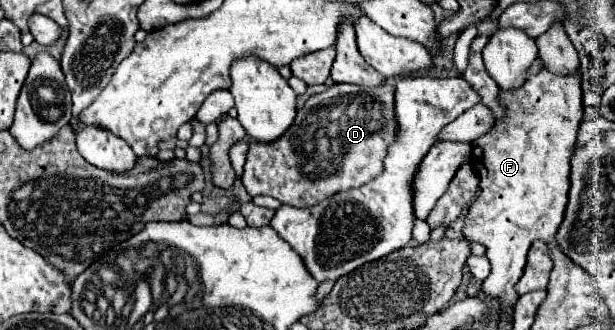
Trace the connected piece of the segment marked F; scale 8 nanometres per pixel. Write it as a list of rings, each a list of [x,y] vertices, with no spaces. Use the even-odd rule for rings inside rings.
[[[541,61],[539,73],[529,77],[523,89],[515,89],[515,93],[501,93],[501,97],[503,105],[507,105],[507,121],[495,123],[489,133],[485,133],[473,143],[471,167],[479,175],[481,193],[469,207],[463,233],[467,239],[477,241],[487,249],[487,259],[491,261],[491,275],[483,281],[485,295],[501,299],[501,303],[509,305],[511,311],[519,297],[515,293],[515,283],[523,275],[531,243],[535,239],[555,239],[557,229],[563,221],[563,213],[567,207],[567,193],[569,193],[571,157],[575,151],[577,129],[583,113],[581,75],[579,73],[555,75]]]

